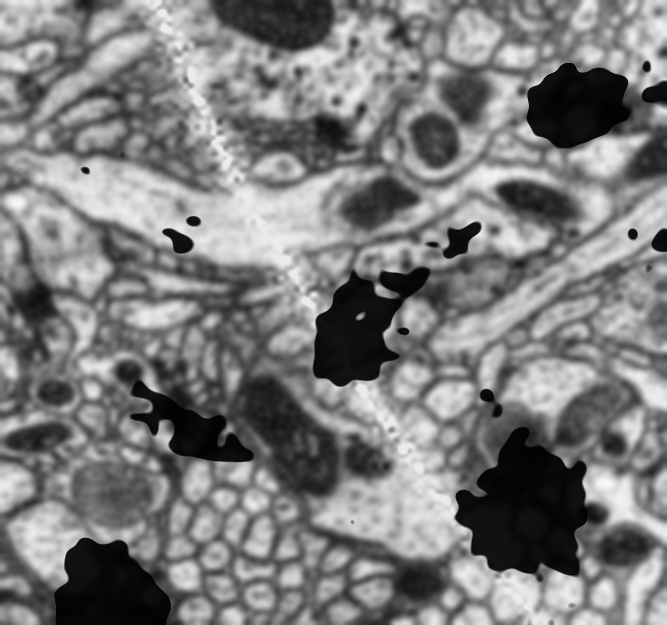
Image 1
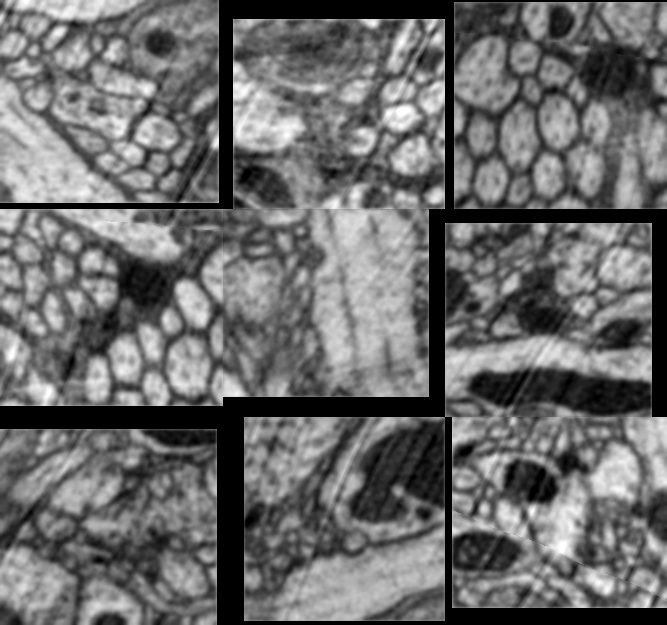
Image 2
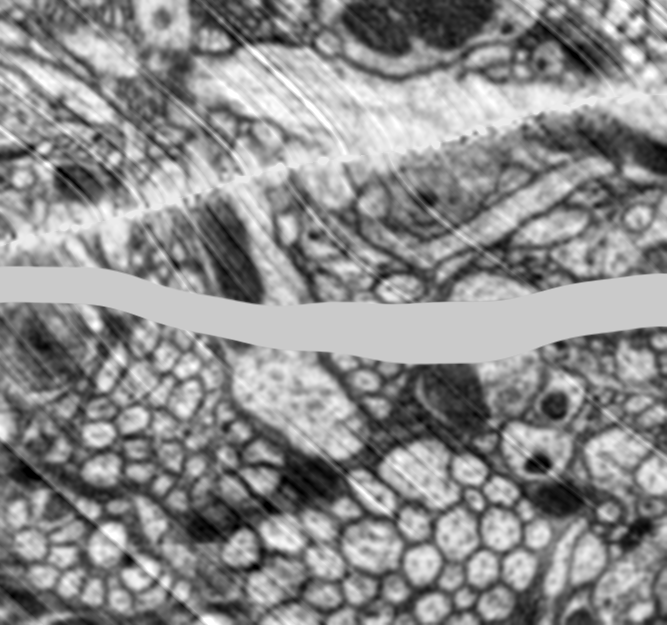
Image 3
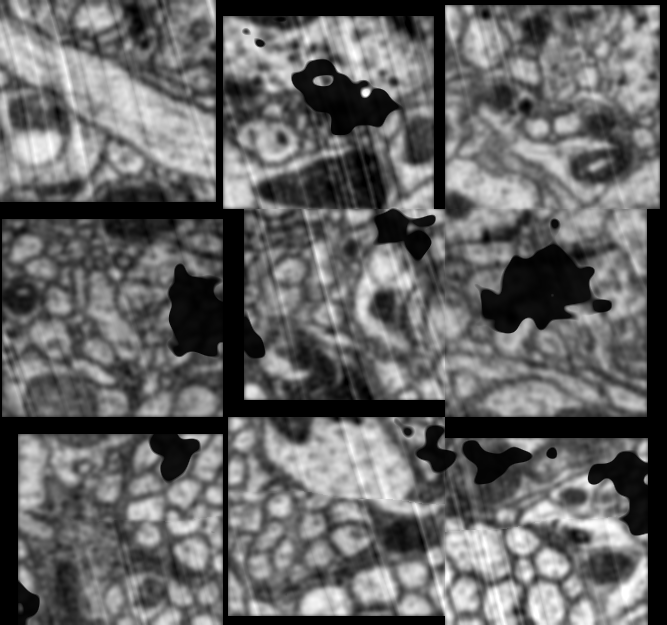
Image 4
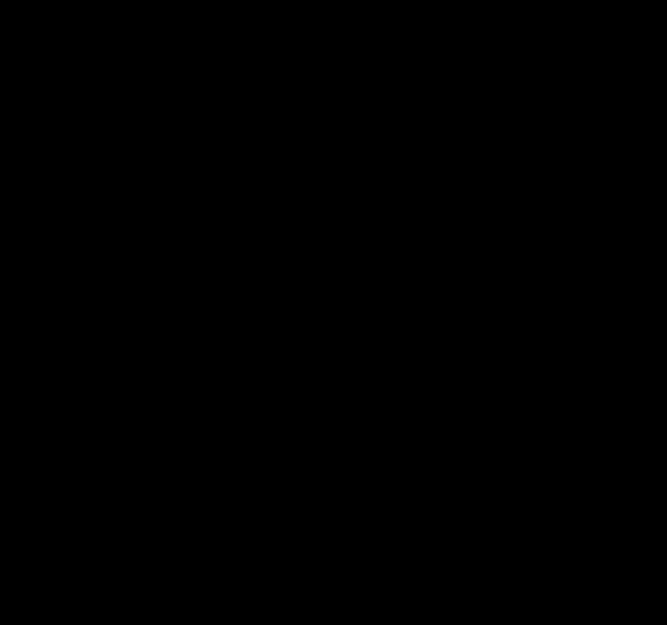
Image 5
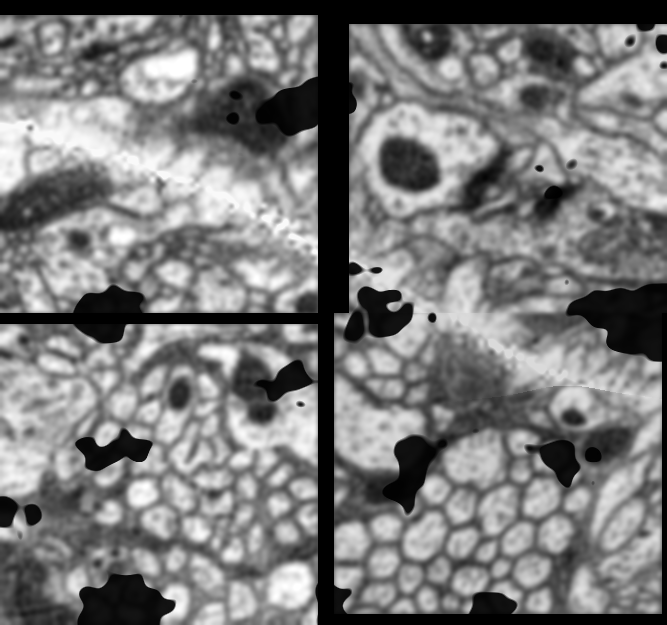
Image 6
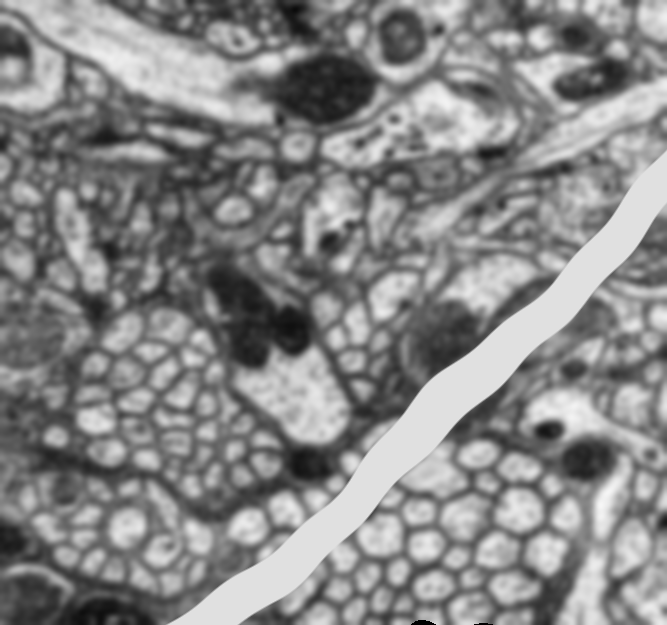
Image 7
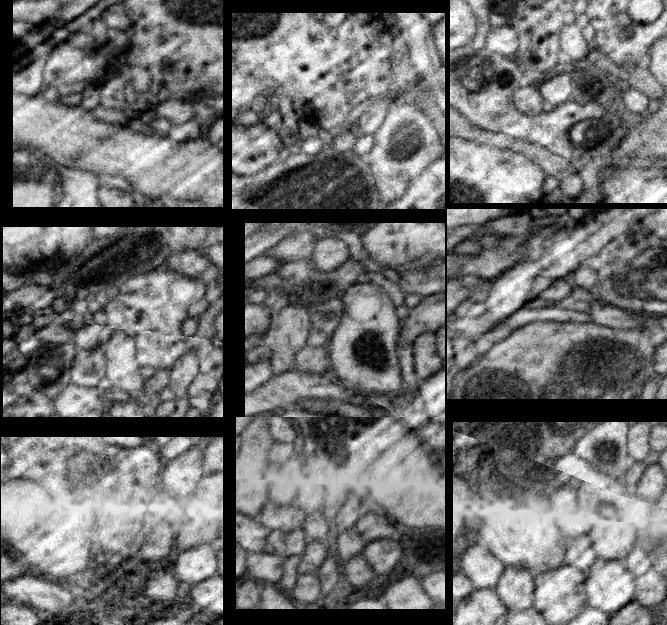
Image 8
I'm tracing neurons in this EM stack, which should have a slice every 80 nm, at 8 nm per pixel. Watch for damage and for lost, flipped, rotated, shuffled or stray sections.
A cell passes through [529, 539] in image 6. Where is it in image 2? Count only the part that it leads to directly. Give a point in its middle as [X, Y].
[548, 175]

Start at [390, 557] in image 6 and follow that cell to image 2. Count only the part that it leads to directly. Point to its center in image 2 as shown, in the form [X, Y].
[155, 390]

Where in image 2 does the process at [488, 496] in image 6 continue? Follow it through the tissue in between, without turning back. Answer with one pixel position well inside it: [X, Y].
[518, 138]

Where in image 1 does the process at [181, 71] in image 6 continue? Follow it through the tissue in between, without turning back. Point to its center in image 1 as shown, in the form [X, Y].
[276, 166]

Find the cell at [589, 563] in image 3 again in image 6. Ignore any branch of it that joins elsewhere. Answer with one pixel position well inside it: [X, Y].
[624, 524]

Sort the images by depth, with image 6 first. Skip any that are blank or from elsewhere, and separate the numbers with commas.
6, 8, 4, 7, 1, 3, 2

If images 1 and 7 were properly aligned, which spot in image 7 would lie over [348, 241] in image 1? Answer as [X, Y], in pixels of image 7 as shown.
[306, 128]

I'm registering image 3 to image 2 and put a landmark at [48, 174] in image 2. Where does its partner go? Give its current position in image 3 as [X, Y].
[277, 360]

